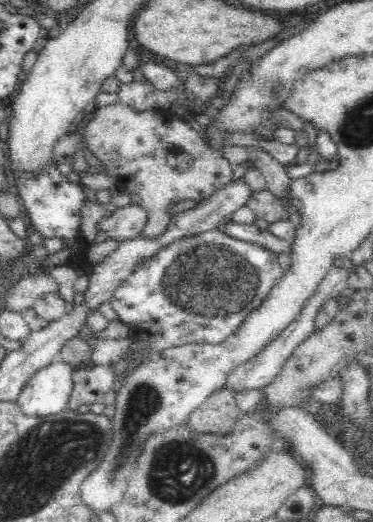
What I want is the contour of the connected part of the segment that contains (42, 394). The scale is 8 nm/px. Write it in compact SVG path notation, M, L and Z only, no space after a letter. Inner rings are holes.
M57 358L26 381L16 403L27 416L44 417L67 410L73 391L73 367Z

